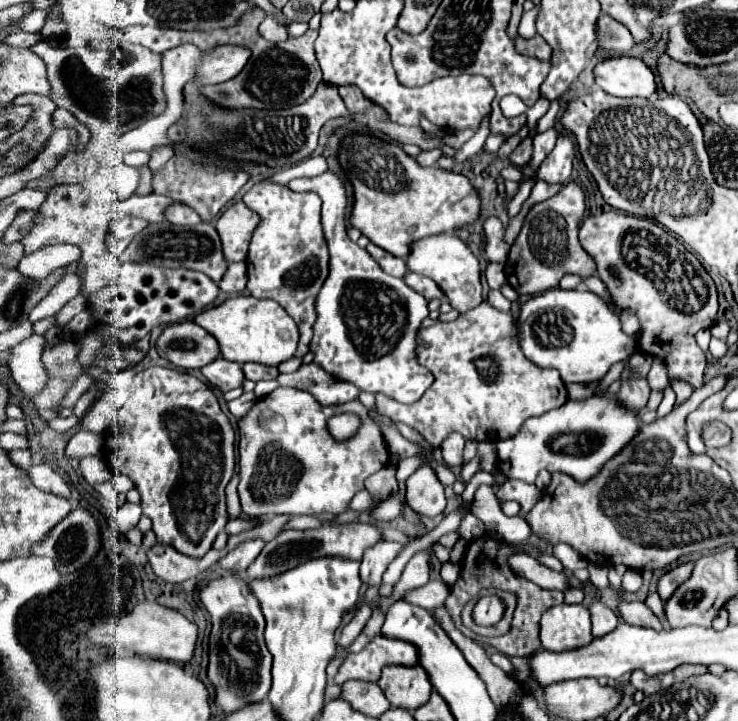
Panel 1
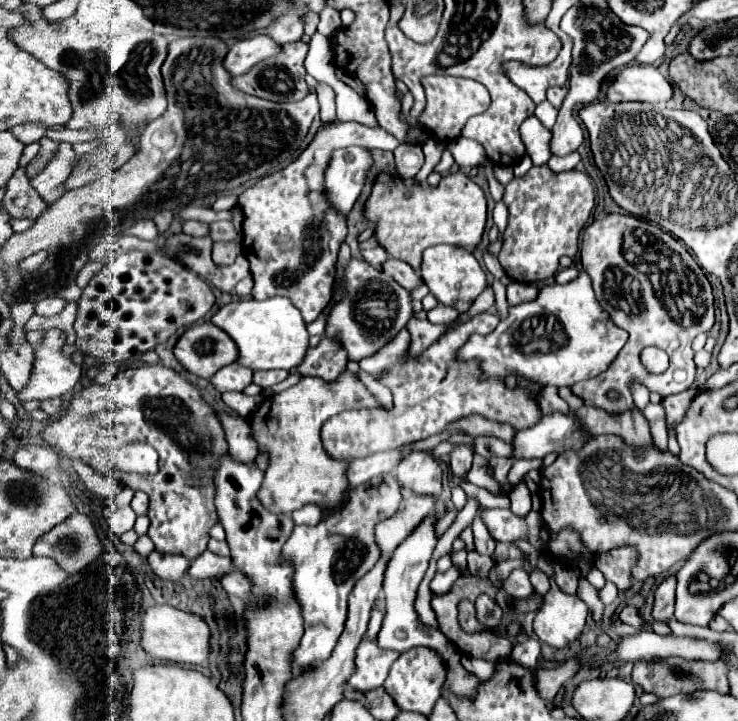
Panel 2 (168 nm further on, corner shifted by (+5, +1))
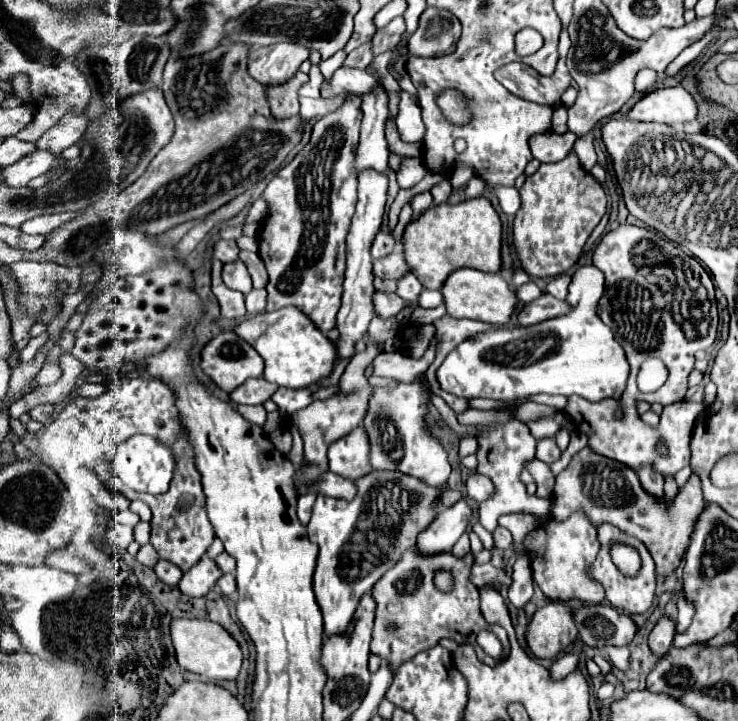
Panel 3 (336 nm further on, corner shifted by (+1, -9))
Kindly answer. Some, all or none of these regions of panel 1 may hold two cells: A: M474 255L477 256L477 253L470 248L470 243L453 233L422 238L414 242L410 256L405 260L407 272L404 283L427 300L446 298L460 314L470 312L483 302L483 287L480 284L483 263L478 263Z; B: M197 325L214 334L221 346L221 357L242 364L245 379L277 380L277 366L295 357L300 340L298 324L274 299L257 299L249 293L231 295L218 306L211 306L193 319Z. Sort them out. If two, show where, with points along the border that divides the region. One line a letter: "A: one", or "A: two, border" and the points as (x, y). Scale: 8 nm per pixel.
A: two, border (407, 270), (409, 269), (430, 278), (444, 297)
B: two, border (242, 364), (254, 362), (276, 366)

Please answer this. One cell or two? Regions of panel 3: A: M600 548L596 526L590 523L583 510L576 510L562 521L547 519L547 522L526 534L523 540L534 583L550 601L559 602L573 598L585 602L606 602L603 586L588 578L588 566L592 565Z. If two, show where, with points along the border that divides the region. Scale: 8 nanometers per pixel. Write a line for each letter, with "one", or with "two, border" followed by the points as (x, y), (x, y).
A: one

